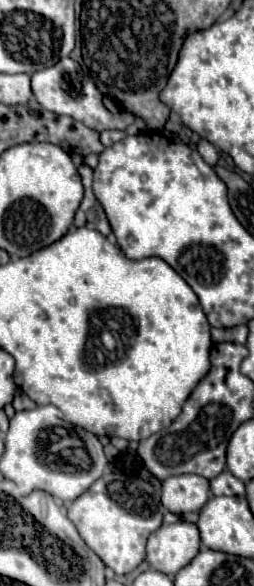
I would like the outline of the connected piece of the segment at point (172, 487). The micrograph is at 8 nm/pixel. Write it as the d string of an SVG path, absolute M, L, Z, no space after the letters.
M177 475L161 483L161 503L171 513L199 511L207 499L209 481L201 475Z

